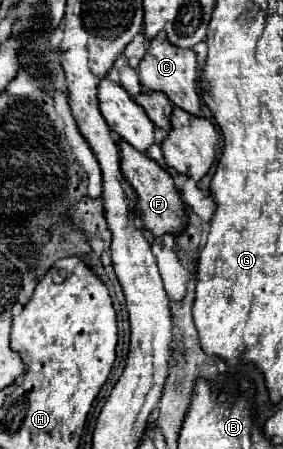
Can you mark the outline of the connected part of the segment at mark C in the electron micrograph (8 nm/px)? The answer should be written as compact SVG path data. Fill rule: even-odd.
M165 33L151 39L151 45L139 63L139 81L145 89L163 91L173 105L189 111L191 115L197 115L201 113L201 97L197 89L199 85L197 79L199 79L199 63L197 63L197 53L193 49L173 47L173 43L169 43Z

